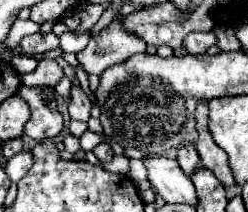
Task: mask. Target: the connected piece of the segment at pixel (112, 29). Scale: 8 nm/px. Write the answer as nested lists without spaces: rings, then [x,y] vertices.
[[[123,17],[113,19],[101,33],[93,35],[89,45],[77,53],[81,67],[91,75],[101,75],[107,67],[127,61],[135,53],[145,53],[145,41],[121,29]]]

